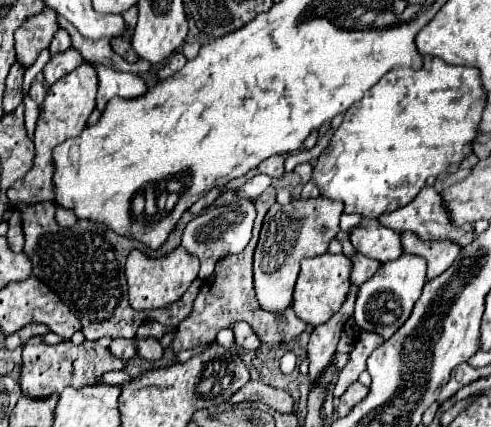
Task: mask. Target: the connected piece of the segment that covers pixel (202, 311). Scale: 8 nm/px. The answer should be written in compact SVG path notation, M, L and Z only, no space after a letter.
M269 186L261 196L255 198L256 218L253 238L249 240L249 244L247 244L247 248L243 252L225 256L223 260L219 260L219 264L215 266L215 272L211 274L211 278L207 282L203 280L201 292L199 292L199 296L195 300L195 310L183 322L179 322L179 326L175 328L175 338L171 342L173 352L191 350L191 348L197 348L199 344L213 342L215 334L221 328L231 328L233 322L237 322L237 320L247 322L253 328L253 332L259 336L259 340L263 340L263 342L287 342L287 340L291 340L295 336L299 336L305 330L307 324L301 318L295 316L291 306L287 310L283 310L281 314L267 312L267 310L263 310L259 306L255 290L253 290L253 266L251 266L253 252L255 252L255 246L257 246L267 210L276 201L276 194L277 188Z

